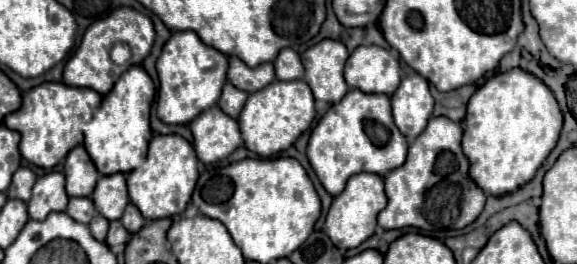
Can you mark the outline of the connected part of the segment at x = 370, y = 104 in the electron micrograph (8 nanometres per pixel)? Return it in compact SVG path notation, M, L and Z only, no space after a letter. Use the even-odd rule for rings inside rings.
M350 89L338 105L332 105L308 139L308 161L330 195L338 195L348 177L356 173L368 171L384 175L400 167L406 161L406 151L406 137L394 127L390 115L390 97L358 89Z

